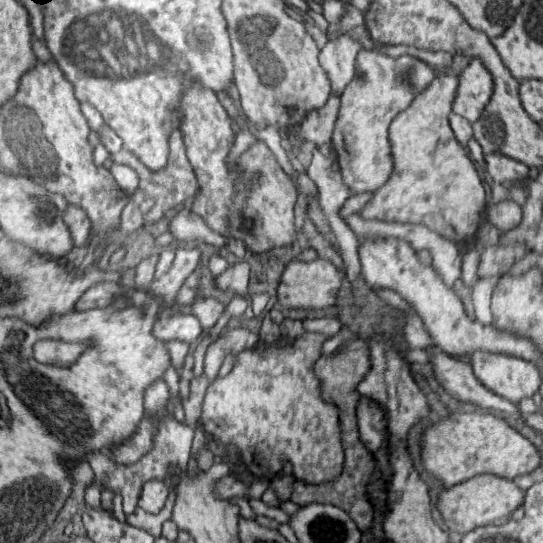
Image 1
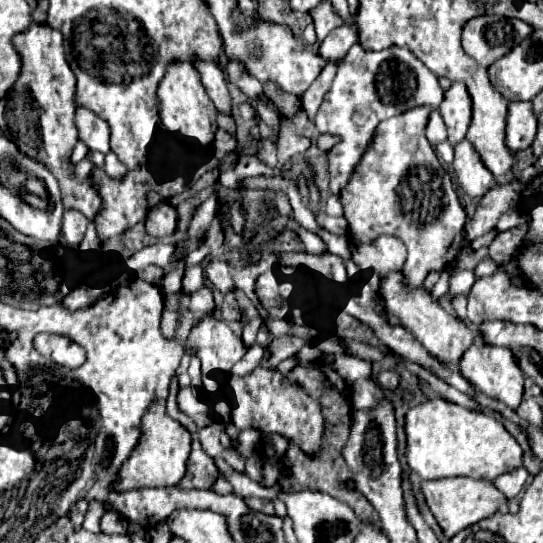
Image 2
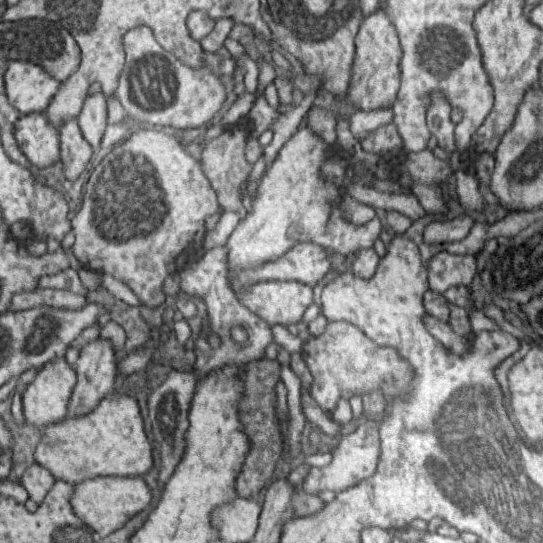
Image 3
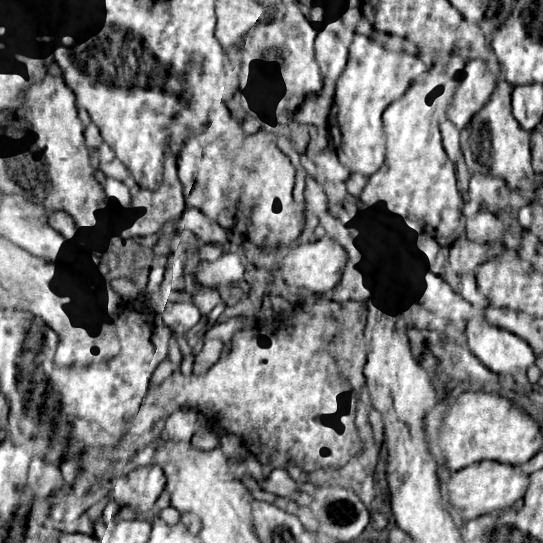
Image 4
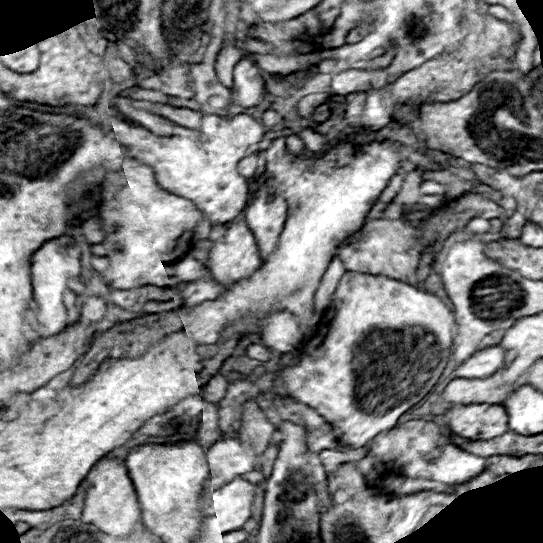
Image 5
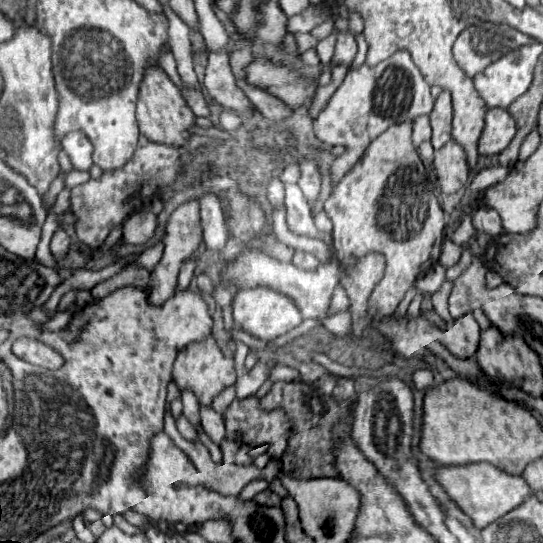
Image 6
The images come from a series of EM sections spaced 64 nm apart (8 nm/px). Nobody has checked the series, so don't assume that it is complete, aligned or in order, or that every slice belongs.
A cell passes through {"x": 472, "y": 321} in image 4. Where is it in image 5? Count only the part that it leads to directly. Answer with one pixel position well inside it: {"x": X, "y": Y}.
{"x": 227, "y": 511}

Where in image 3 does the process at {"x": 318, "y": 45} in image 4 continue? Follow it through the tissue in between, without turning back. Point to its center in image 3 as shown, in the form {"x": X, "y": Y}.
{"x": 198, "y": 25}

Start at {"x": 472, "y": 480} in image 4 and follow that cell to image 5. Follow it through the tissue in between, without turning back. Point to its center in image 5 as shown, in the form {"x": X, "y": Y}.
{"x": 110, "y": 504}

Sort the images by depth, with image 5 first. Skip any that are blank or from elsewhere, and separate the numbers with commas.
5, 3, 6, 2, 1, 4

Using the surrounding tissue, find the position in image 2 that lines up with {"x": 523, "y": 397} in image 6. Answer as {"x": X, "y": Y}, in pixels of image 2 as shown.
{"x": 498, "y": 414}

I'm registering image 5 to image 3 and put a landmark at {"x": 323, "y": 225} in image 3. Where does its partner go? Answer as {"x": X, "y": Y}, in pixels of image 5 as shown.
{"x": 296, "y": 183}

